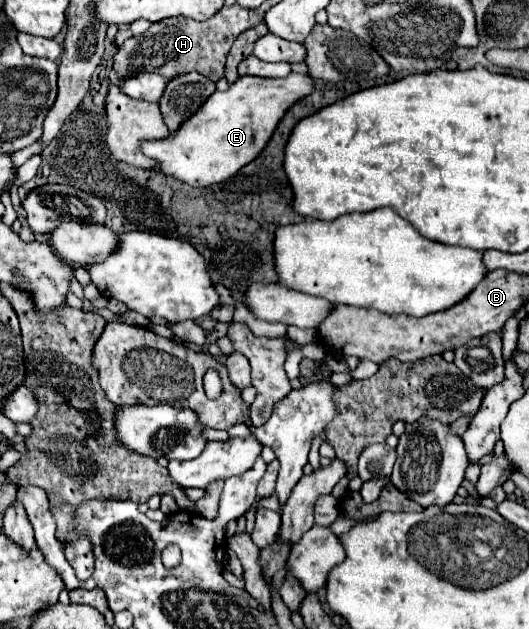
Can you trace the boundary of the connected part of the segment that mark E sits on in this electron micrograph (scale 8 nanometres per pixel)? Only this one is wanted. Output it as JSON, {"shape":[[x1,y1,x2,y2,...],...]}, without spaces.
{"shape":[[288,74,286,78,242,76,226,92,216,90,174,134,160,140,142,140,140,150,158,162,162,174,174,176,194,188,224,182,254,160,256,152,270,140,288,104,294,104,308,92,312,92,312,78,302,74]]}

